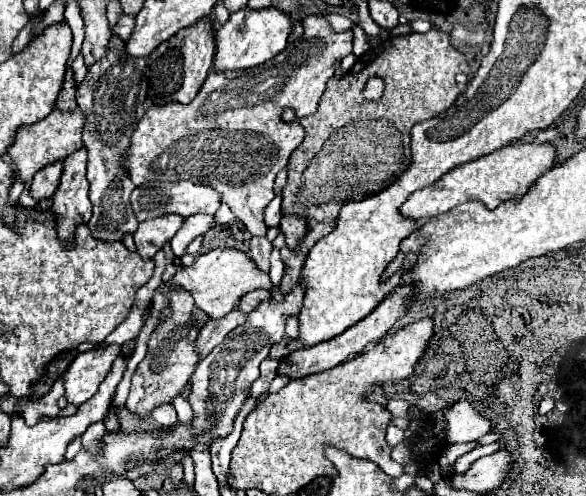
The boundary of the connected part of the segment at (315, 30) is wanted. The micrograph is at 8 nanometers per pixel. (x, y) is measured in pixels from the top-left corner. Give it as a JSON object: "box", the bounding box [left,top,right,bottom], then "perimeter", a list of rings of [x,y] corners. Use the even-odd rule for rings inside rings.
{"box":[122,16,352,274],"perimeter":[[[306,16],[304,36],[296,44],[288,44],[286,50],[280,52],[274,60],[248,70],[210,72],[206,84],[200,88],[198,96],[190,104],[168,104],[164,108],[150,106],[134,130],[130,138],[130,148],[126,150],[122,162],[126,172],[130,174],[130,180],[136,186],[142,186],[148,180],[192,180],[200,184],[210,184],[222,194],[222,202],[226,202],[236,218],[244,222],[248,232],[252,232],[250,256],[254,258],[258,270],[268,274],[272,242],[268,242],[266,238],[268,226],[264,224],[264,210],[274,198],[274,178],[278,170],[288,164],[290,154],[304,140],[304,128],[298,124],[298,120],[286,124],[282,120],[282,112],[286,108],[292,108],[298,118],[316,112],[326,82],[334,76],[342,58],[352,54],[352,38],[352,30],[336,32],[324,16]],[[258,136],[268,138],[270,142],[258,142]]]}

